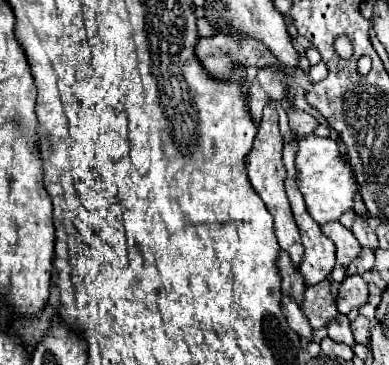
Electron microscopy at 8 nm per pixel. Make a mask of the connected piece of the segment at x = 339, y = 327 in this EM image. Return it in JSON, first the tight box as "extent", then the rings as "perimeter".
{"extent":[327,314,355,346],"perimeter":[[[345,314],[335,316],[335,320],[327,326],[327,332],[329,332],[329,338],[333,338],[335,342],[343,342],[347,346],[355,344],[355,338],[353,338],[351,328],[349,328],[349,318]]]}

